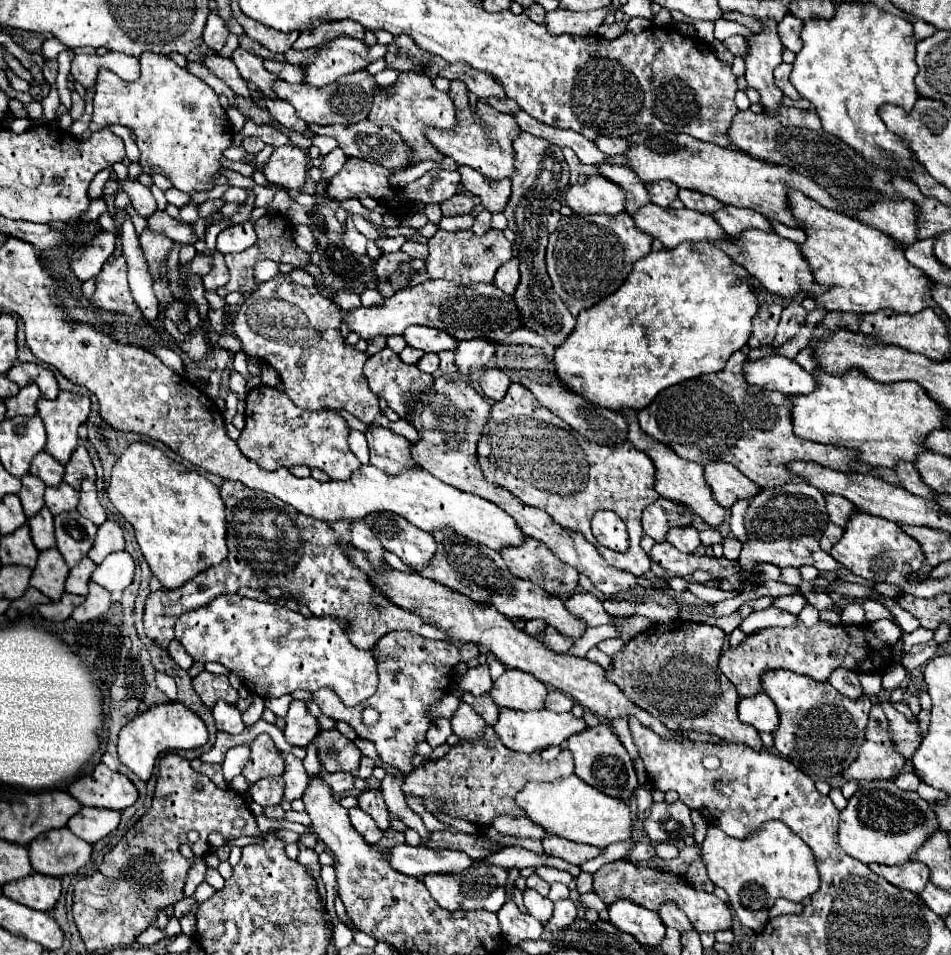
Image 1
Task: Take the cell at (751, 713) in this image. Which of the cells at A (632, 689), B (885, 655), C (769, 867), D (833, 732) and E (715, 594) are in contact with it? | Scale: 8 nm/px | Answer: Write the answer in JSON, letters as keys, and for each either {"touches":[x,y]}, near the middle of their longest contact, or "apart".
{"A":{"touches":[743,721]},"B":{"touches":[751,697]},"C":"apart","D":{"touches":[775,707]},"E":"apart"}

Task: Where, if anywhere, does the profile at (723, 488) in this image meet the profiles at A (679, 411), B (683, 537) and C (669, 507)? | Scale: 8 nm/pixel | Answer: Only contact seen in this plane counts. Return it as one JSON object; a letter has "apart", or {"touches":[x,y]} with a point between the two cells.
{"A":{"touches":[737,469]},"B":"apart","C":"apart"}

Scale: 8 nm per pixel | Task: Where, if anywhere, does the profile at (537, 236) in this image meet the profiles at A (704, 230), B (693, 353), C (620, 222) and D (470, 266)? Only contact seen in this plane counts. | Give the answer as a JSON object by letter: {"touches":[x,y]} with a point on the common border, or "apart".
{"A":"apart","B":{"touches":[568,333]},"C":{"touches":[551,280]},"D":{"touches":[513,249]}}

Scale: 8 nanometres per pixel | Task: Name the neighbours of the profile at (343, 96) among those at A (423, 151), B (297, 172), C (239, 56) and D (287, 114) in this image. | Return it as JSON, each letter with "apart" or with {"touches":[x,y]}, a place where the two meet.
{"A":{"touches":[371,102]},"B":"apart","C":{"touches":[275,90]},"D":{"touches":[295,110]}}

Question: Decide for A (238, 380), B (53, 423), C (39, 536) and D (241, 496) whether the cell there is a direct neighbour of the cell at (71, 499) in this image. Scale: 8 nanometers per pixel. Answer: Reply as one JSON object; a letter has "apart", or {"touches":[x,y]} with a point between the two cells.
{"A":"apart","B":"apart","C":{"touches":[49,510]},"D":"apart"}

